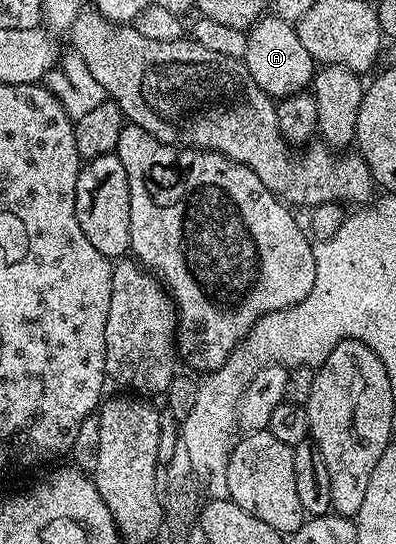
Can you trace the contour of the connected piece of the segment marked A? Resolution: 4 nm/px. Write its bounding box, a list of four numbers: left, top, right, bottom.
[242,16,317,100]

